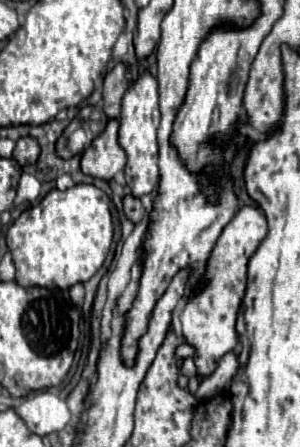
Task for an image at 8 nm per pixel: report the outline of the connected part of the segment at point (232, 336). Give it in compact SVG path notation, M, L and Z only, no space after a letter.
M242 206L222 230L208 258L204 276L200 278L194 292L186 298L186 306L180 310L182 336L194 348L194 362L200 378L208 378L216 370L220 358L238 346L238 334L234 326L246 290L246 264L266 238L266 232L268 224L264 212L254 206Z

